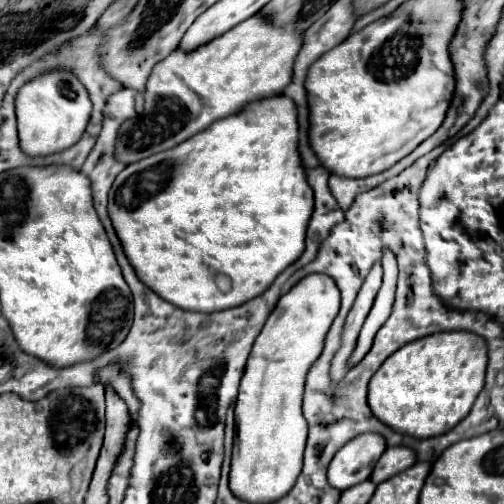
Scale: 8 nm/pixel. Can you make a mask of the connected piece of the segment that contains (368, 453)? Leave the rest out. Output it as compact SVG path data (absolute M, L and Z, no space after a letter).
M378 433L354 437L334 455L328 467L328 483L338 491L346 491L348 487L366 481L384 449L386 443Z

